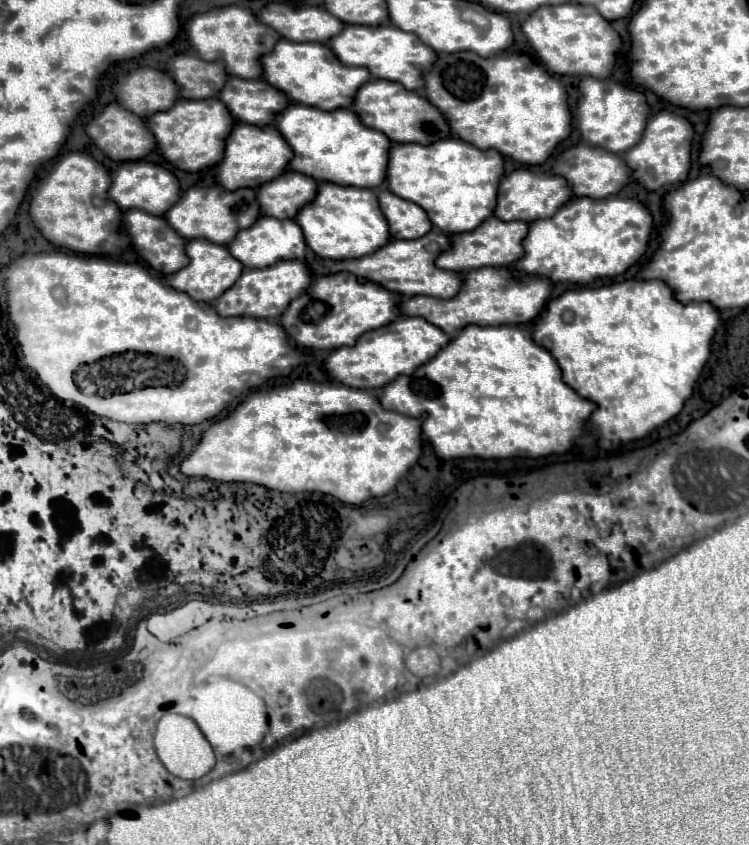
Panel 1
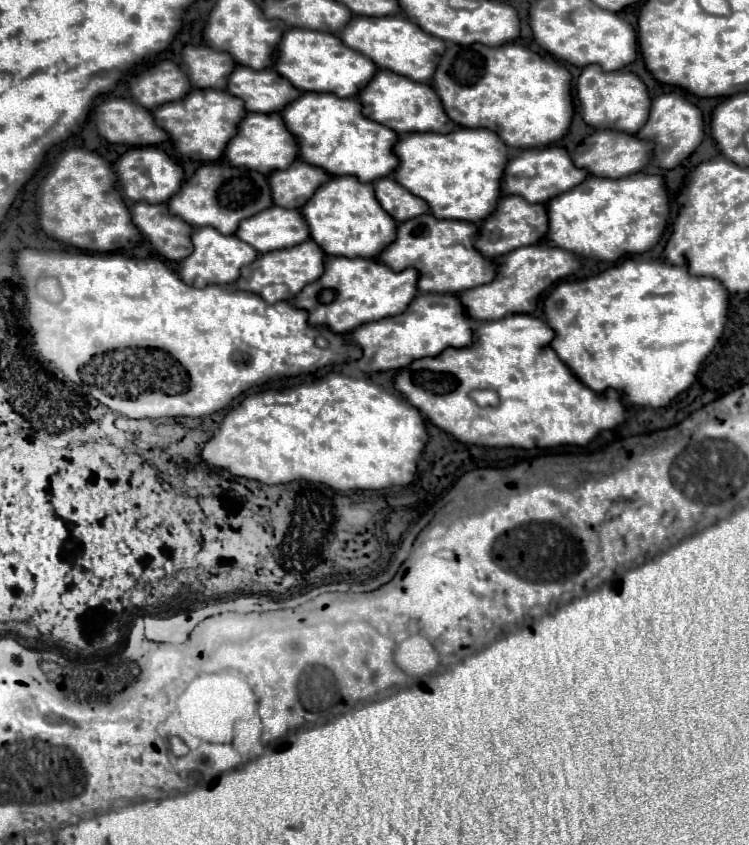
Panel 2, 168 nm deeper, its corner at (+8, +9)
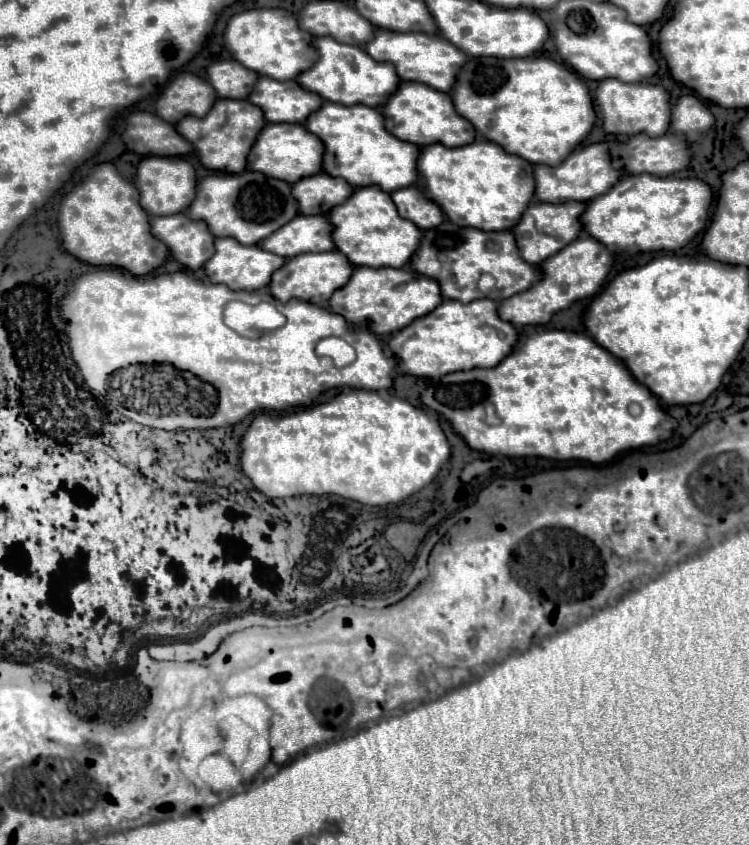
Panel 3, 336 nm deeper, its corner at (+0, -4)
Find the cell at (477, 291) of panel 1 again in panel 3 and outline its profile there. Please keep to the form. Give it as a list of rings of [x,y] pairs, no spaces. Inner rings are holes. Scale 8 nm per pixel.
[[[578,237],[576,241],[572,241],[562,251],[558,251],[556,255],[552,255],[542,263],[544,269],[542,281],[534,283],[530,289],[500,303],[500,317],[518,327],[548,323],[556,311],[566,309],[580,299],[594,297],[600,291],[608,271],[612,269],[612,263],[614,263],[614,253],[606,249],[606,273],[604,273],[604,245],[592,237]]]

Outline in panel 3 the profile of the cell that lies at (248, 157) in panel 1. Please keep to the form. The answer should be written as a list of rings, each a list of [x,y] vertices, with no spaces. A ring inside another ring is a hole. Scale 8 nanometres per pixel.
[[[268,123],[258,135],[258,141],[250,151],[248,169],[262,171],[264,175],[270,175],[288,183],[296,183],[298,179],[304,179],[322,171],[322,157],[324,157],[324,143],[306,127],[292,125],[292,123]]]

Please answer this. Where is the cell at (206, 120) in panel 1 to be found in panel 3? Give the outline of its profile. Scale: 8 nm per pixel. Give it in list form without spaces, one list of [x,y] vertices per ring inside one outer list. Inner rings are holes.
[[[218,99],[212,111],[206,117],[184,117],[176,129],[182,137],[186,137],[200,155],[200,161],[208,169],[238,173],[246,169],[248,153],[258,137],[258,131],[266,125],[262,109],[254,107],[250,101],[234,101],[234,99]]]

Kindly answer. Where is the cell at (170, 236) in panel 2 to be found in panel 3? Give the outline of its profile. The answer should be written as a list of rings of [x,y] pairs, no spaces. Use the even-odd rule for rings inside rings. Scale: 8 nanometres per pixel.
[[[186,213],[178,215],[166,215],[166,217],[152,217],[150,219],[152,233],[164,241],[176,261],[180,261],[188,269],[200,269],[212,255],[214,255],[214,235],[202,221],[190,219]]]

